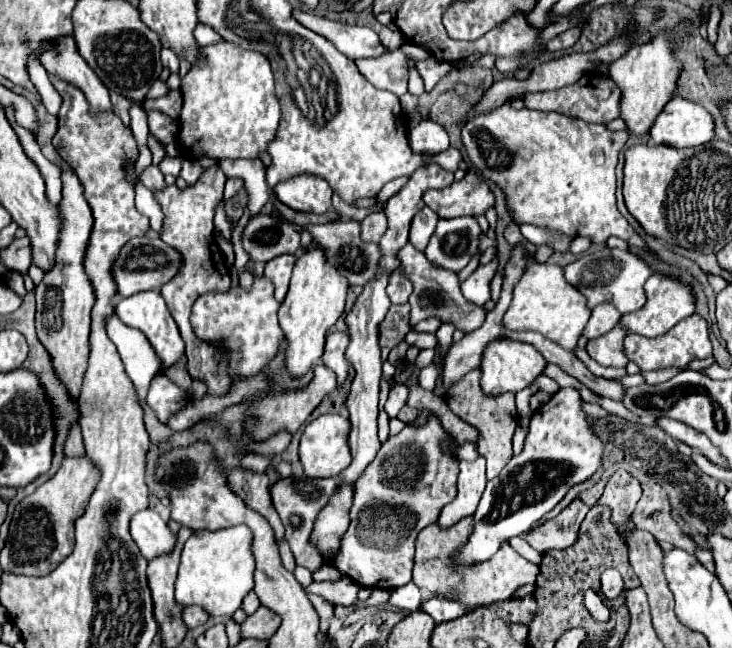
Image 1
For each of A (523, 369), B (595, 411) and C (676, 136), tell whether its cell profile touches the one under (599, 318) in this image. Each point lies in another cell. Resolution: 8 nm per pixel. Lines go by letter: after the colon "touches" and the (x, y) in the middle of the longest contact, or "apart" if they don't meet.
A: apart
B: apart
C: apart

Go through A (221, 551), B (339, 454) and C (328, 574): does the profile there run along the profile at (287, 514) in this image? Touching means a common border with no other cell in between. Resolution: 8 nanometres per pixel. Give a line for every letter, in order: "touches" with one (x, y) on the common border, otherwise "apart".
A: apart
B: touches (319, 477)
C: touches (320, 566)

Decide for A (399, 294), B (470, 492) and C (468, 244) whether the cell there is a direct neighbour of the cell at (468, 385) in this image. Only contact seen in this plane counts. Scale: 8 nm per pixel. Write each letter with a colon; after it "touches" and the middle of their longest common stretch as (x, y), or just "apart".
A: apart
B: touches (485, 466)
C: apart

